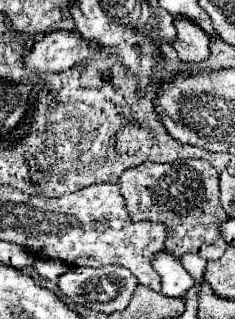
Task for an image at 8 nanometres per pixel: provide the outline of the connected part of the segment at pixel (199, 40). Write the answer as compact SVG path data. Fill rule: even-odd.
M178 17L176 19L176 45L178 57L182 63L204 63L210 57L210 39L202 29L196 29L192 21Z

